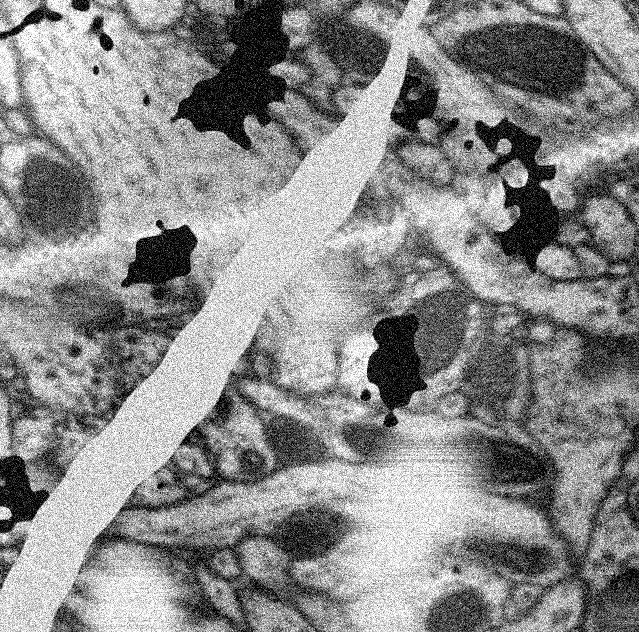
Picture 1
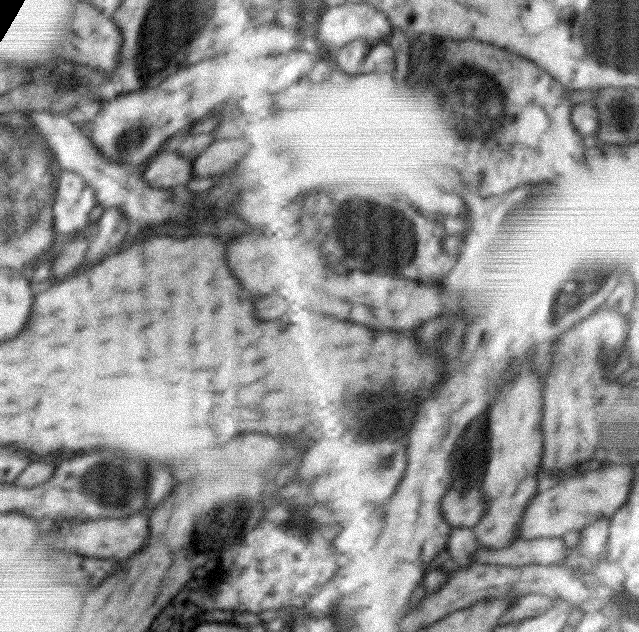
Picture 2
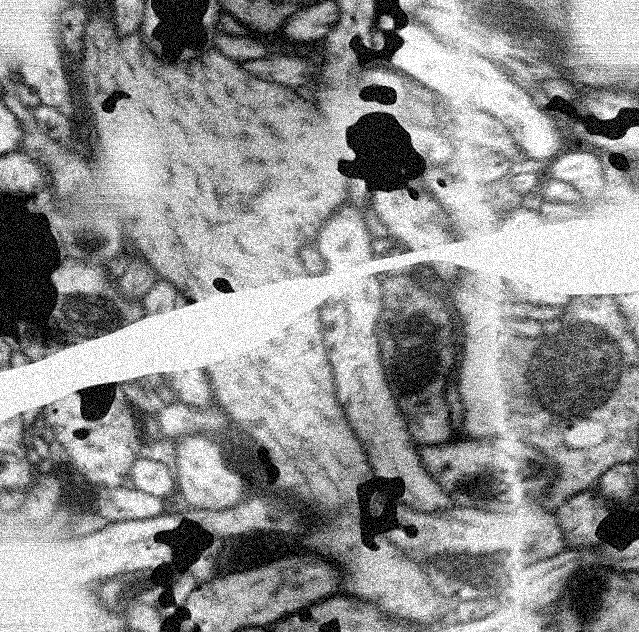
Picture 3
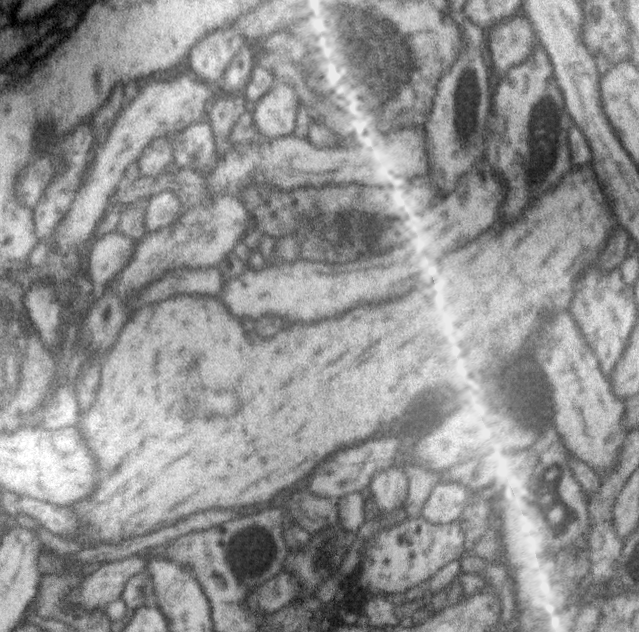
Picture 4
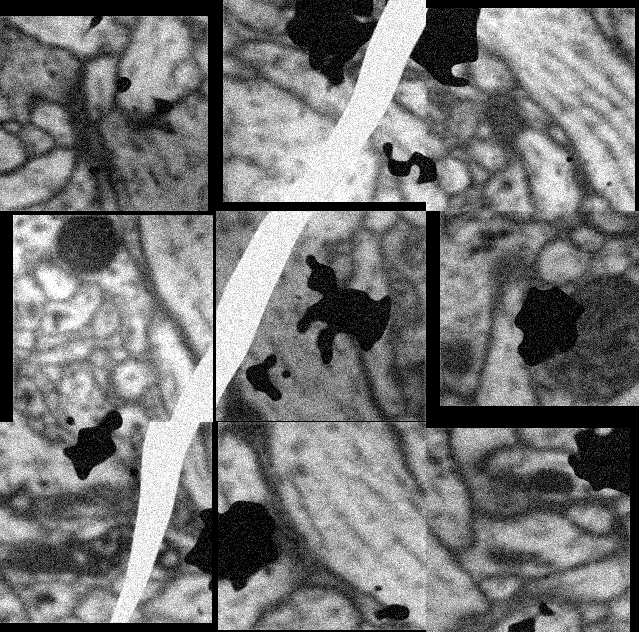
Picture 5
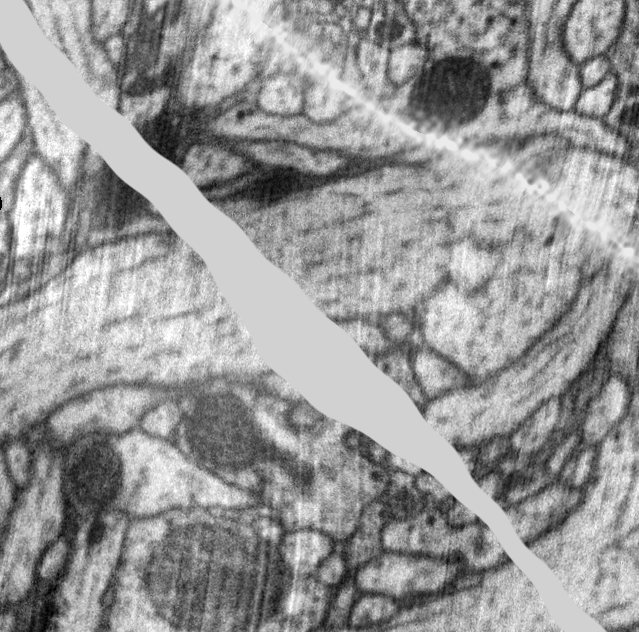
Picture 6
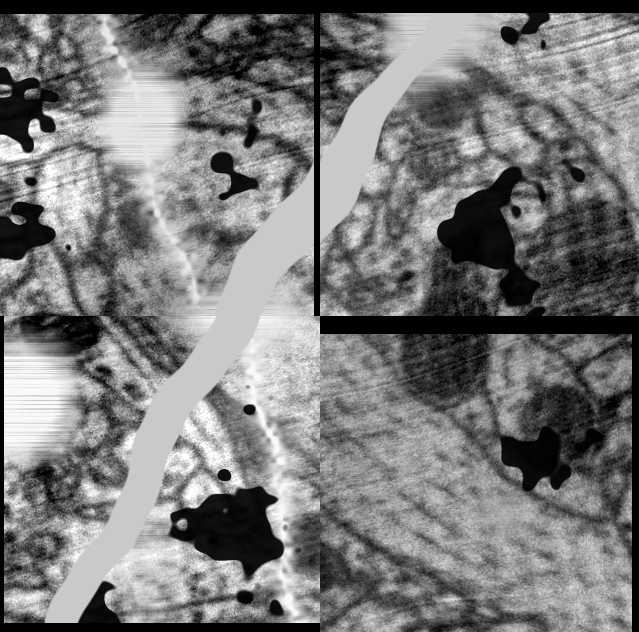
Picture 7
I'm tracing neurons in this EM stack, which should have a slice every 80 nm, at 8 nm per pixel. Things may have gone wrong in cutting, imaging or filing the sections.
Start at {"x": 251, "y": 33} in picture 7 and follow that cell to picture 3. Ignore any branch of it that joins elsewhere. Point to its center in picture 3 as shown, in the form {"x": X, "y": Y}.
{"x": 313, "y": 23}

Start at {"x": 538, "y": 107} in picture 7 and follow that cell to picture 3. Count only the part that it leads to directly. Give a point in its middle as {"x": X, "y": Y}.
{"x": 580, "y": 168}

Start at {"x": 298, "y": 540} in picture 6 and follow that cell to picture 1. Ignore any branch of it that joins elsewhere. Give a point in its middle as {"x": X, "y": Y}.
{"x": 559, "y": 263}

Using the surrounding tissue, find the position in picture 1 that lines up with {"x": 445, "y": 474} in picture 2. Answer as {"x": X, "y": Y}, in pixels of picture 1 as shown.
{"x": 272, "y": 522}

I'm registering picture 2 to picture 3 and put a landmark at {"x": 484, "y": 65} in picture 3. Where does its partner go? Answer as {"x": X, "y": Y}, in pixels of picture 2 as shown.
{"x": 204, "y": 69}

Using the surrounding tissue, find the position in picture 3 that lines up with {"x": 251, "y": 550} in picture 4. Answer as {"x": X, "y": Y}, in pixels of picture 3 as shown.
{"x": 91, "y": 238}

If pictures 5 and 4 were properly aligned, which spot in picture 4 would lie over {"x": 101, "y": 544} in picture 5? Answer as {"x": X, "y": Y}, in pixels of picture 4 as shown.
{"x": 554, "y": 519}

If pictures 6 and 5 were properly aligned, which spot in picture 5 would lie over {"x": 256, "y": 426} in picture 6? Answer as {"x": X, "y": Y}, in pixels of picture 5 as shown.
{"x": 417, "y": 339}

